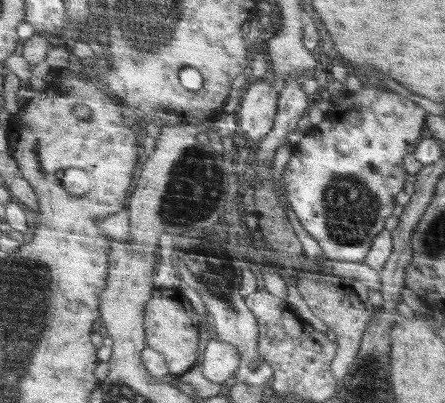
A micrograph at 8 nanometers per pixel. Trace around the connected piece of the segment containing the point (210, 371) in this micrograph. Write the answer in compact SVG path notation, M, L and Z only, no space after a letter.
M212 338L203 356L203 376L210 381L223 383L234 376L240 366L240 356L236 348L225 341Z

